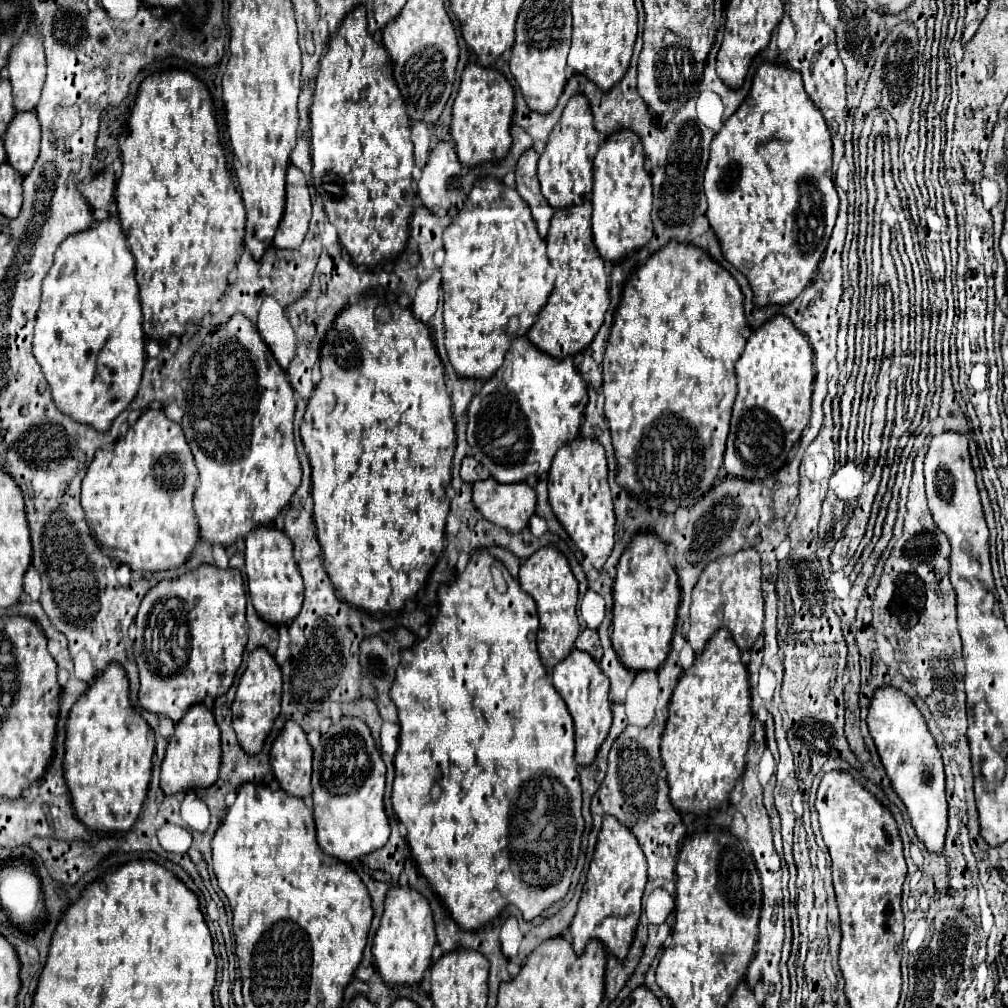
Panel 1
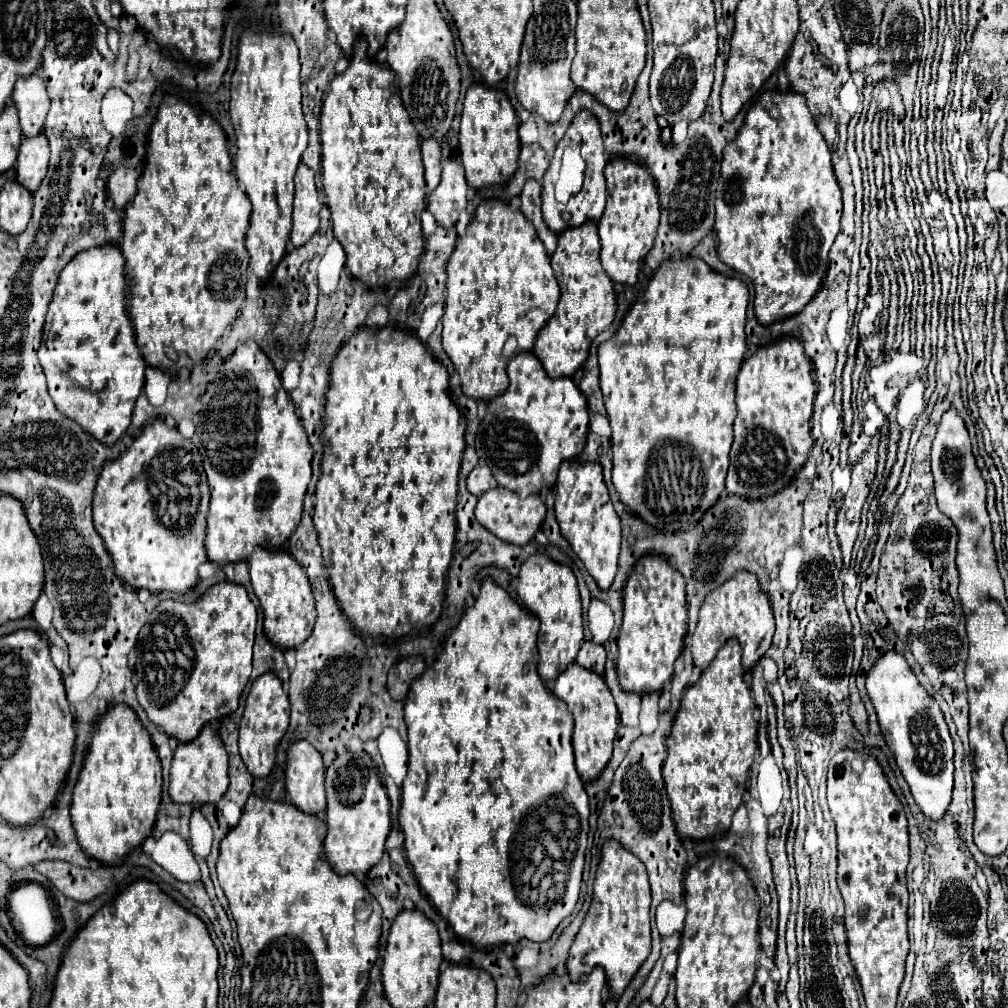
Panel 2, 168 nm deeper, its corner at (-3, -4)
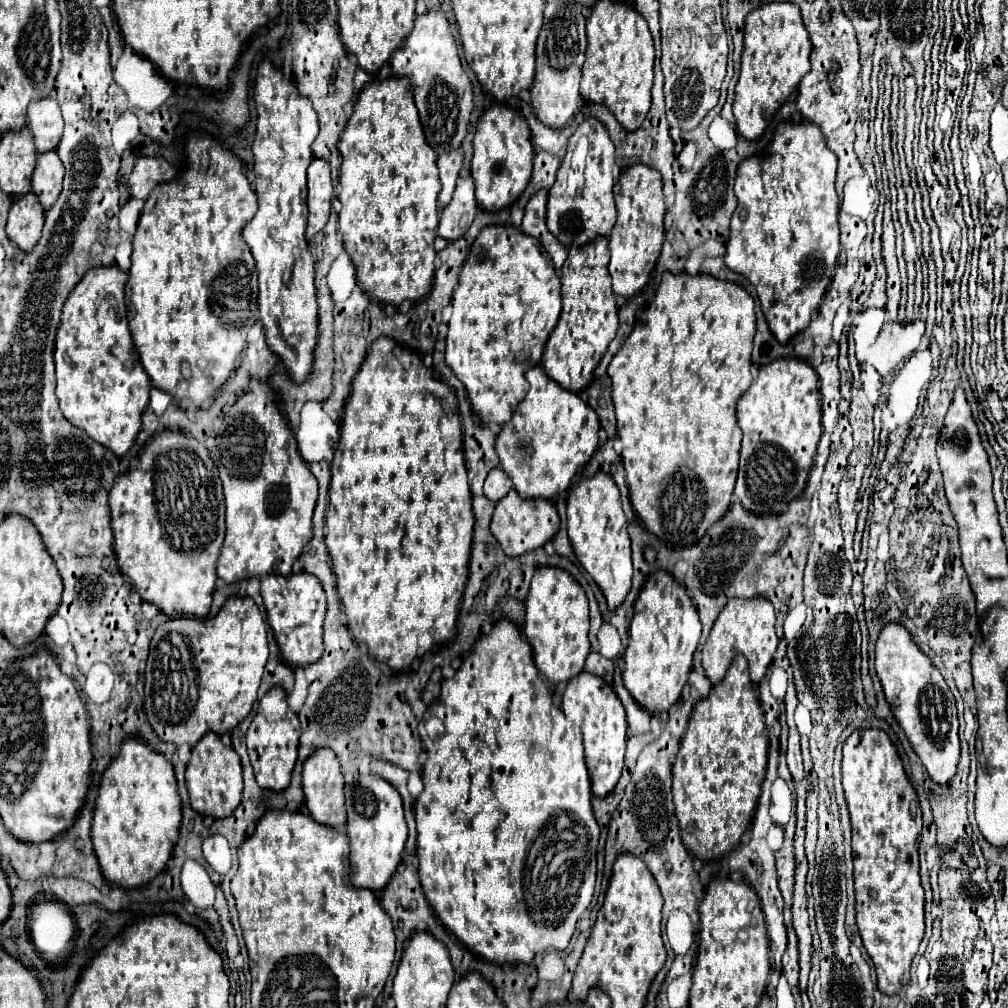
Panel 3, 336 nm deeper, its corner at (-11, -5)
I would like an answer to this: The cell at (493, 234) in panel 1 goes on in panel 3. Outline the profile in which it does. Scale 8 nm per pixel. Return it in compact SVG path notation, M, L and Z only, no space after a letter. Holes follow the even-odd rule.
M512 225L484 227L474 239L470 257L460 271L460 283L452 297L450 331L446 337L446 365L466 387L470 407L478 421L504 425L512 419L516 405L524 399L528 389L524 375L542 361L544 345L558 323L560 311L560 277L542 245Z

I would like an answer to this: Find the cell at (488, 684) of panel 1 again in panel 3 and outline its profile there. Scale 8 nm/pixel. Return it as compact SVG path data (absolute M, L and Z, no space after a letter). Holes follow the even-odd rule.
M500 619L494 623L490 635L482 635L476 641L474 653L470 653L468 659L464 659L462 667L452 679L442 681L442 697L440 707L428 706L422 725L418 725L424 751L428 753L428 759L422 767L422 781L424 791L418 795L414 805L416 825L418 825L418 837L416 837L416 857L418 857L418 877L424 889L424 895L434 909L436 917L476 955L480 955L486 961L492 963L532 963L532 959L538 953L544 951L564 951L574 935L578 917L588 909L592 895L594 895L594 881L596 881L596 851L598 851L598 823L592 813L592 791L590 791L590 779L584 763L584 743L580 729L572 727L562 709L558 709L552 703L550 691L546 683L540 679L538 669L532 661L532 649L526 641L526 637L518 631L518 627L508 621ZM426 717L438 717L442 719L446 731L440 737L430 737L426 733Z

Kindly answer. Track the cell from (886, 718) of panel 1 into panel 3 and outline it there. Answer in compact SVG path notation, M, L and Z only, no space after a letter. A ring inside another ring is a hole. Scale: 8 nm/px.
M886 623L882 627L876 641L876 673L882 681L886 701L890 703L894 717L906 731L930 779L938 785L948 783L954 777L960 759L956 701L938 667L918 649L904 625Z

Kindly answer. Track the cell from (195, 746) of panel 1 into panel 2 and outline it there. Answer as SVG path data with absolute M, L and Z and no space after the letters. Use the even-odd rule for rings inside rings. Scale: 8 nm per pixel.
M206 724L200 734L186 744L178 744L170 766L170 788L168 794L176 804L216 804L228 788L228 754L218 732Z

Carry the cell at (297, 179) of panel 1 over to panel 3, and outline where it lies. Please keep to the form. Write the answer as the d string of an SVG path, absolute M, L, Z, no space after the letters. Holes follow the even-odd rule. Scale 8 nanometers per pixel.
M314 159L308 167L308 227L306 237L312 239L318 231L324 229L330 215L330 199L332 199L332 177L330 165L324 159Z

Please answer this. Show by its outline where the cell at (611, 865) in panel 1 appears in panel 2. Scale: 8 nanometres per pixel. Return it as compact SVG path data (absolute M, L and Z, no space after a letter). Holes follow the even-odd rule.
M606 840L602 846L602 858L600 858L596 878L594 878L594 894L592 894L590 910L570 948L570 956L568 956L568 964L566 964L570 978L578 980L582 974L592 972L594 966L602 966L606 970L612 996L618 998L650 954L650 916L648 916L648 912L650 912L650 886L648 886L648 876L646 876L646 868L644 868L642 860L632 856L632 852L628 852L618 840Z

